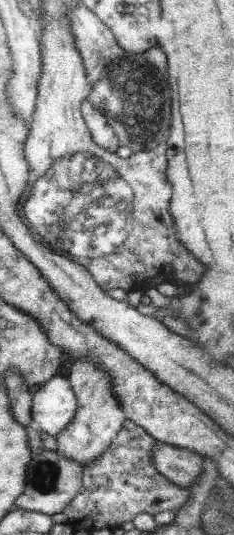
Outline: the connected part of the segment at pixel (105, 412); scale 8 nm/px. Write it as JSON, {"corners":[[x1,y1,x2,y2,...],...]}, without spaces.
{"corners":[[86,357,76,359,70,367,69,382,77,397,77,409,69,427,56,435,56,453,62,458,80,463,83,467,96,460,109,448,119,427,125,419,120,403,113,393,113,378,102,365,96,361,88,361]]}

